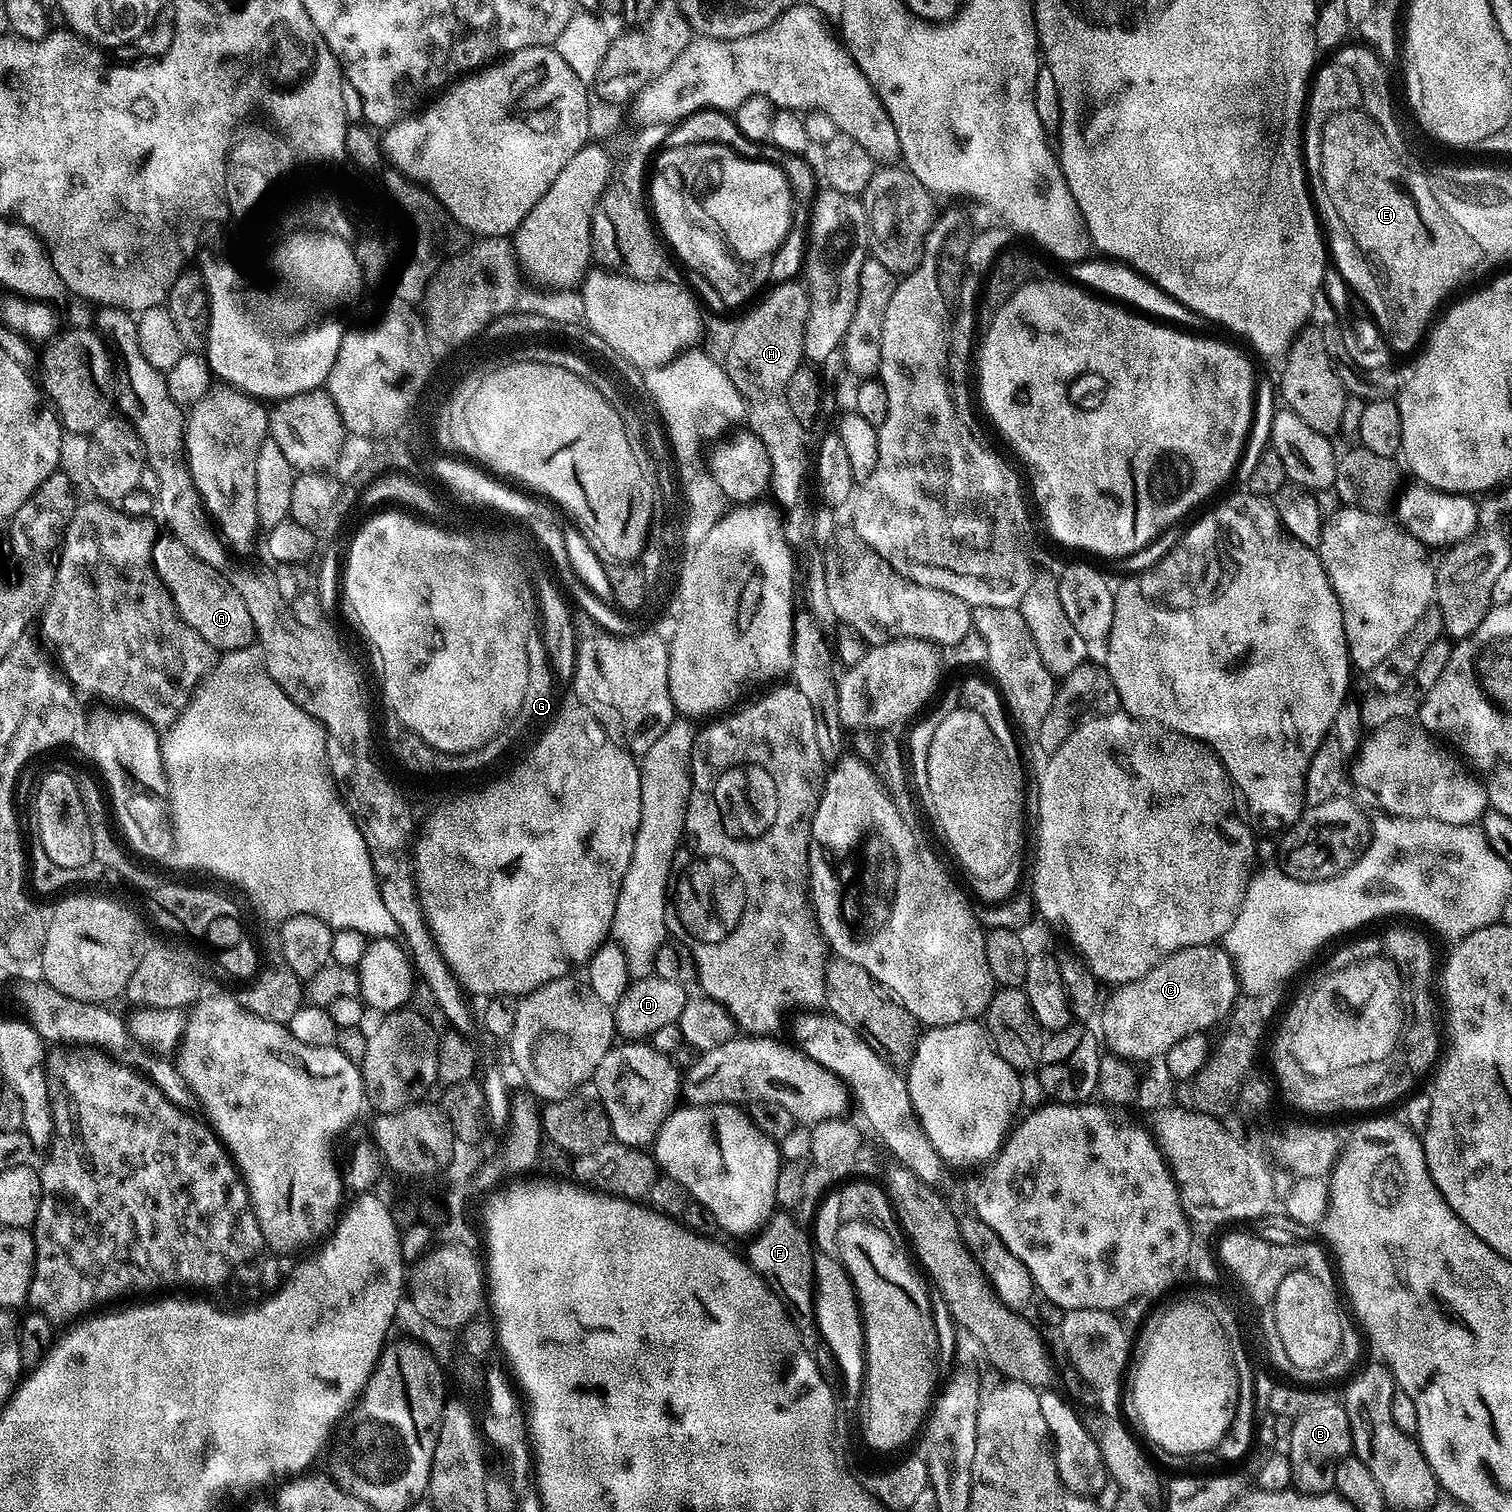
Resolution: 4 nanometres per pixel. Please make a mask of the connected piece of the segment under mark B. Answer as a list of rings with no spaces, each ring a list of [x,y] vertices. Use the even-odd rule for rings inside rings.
[[[1325,1398],[1314,1401],[1309,1411],[1298,1414],[1293,1422],[1293,1433],[1286,1437],[1286,1455],[1292,1467],[1292,1482],[1299,1491],[1310,1496],[1323,1496],[1336,1487],[1334,1474],[1338,1462],[1352,1452],[1352,1431],[1350,1418],[1344,1409],[1343,1399]]]

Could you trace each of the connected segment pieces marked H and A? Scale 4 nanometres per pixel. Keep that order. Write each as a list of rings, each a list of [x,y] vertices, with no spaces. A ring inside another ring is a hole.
[[[799,279],[785,280],[778,290],[767,293],[756,308],[752,309],[737,323],[734,342],[729,346],[724,359],[725,372],[735,386],[735,389],[747,401],[755,402],[766,398],[779,397],[787,386],[790,378],[801,369],[804,362],[805,328],[809,318],[810,293]]]
[[[165,535],[156,537],[152,547],[152,565],[186,626],[198,630],[198,634],[202,634],[202,638],[221,653],[249,647],[256,631],[250,622],[250,613],[246,611],[246,602],[242,602],[242,594],[234,590],[231,579],[223,576],[217,565],[199,560],[176,535]]]

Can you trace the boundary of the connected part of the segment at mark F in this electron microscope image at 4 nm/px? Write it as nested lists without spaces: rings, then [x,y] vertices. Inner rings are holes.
[[[780,1210],[769,1217],[764,1227],[747,1241],[749,1244],[746,1264],[768,1285],[776,1299],[784,1303],[784,1309],[787,1310],[792,1323],[802,1334],[807,1331],[806,1324],[812,1329],[818,1324],[814,1299],[817,1257],[812,1256],[812,1244],[808,1241],[803,1226],[799,1224],[801,1221],[793,1216],[787,1216]]]

